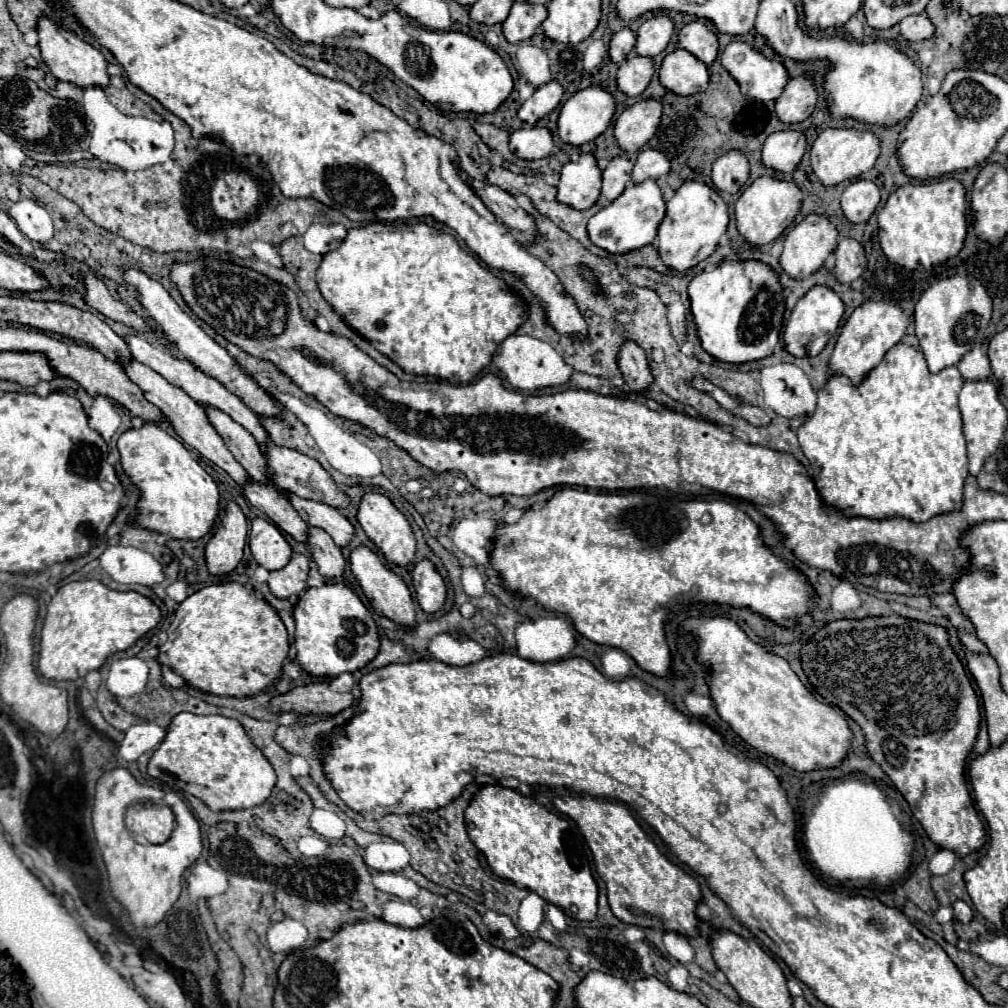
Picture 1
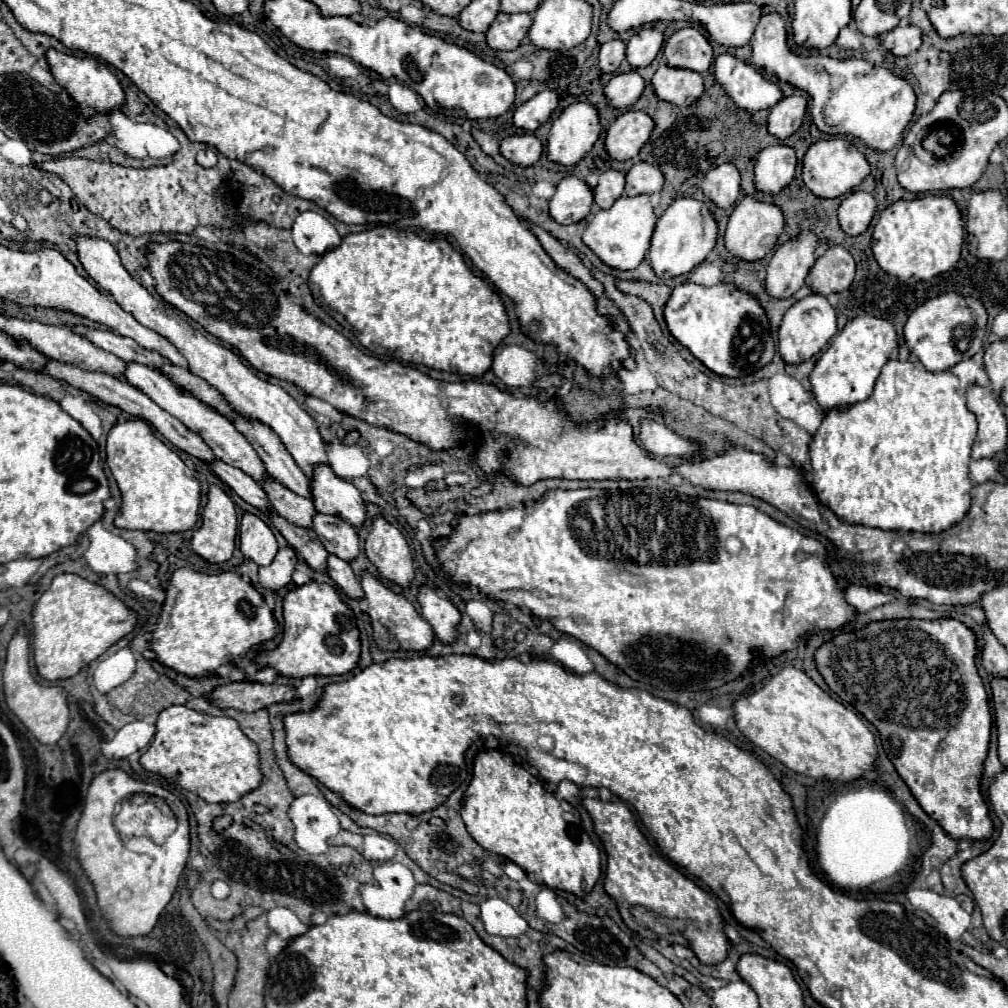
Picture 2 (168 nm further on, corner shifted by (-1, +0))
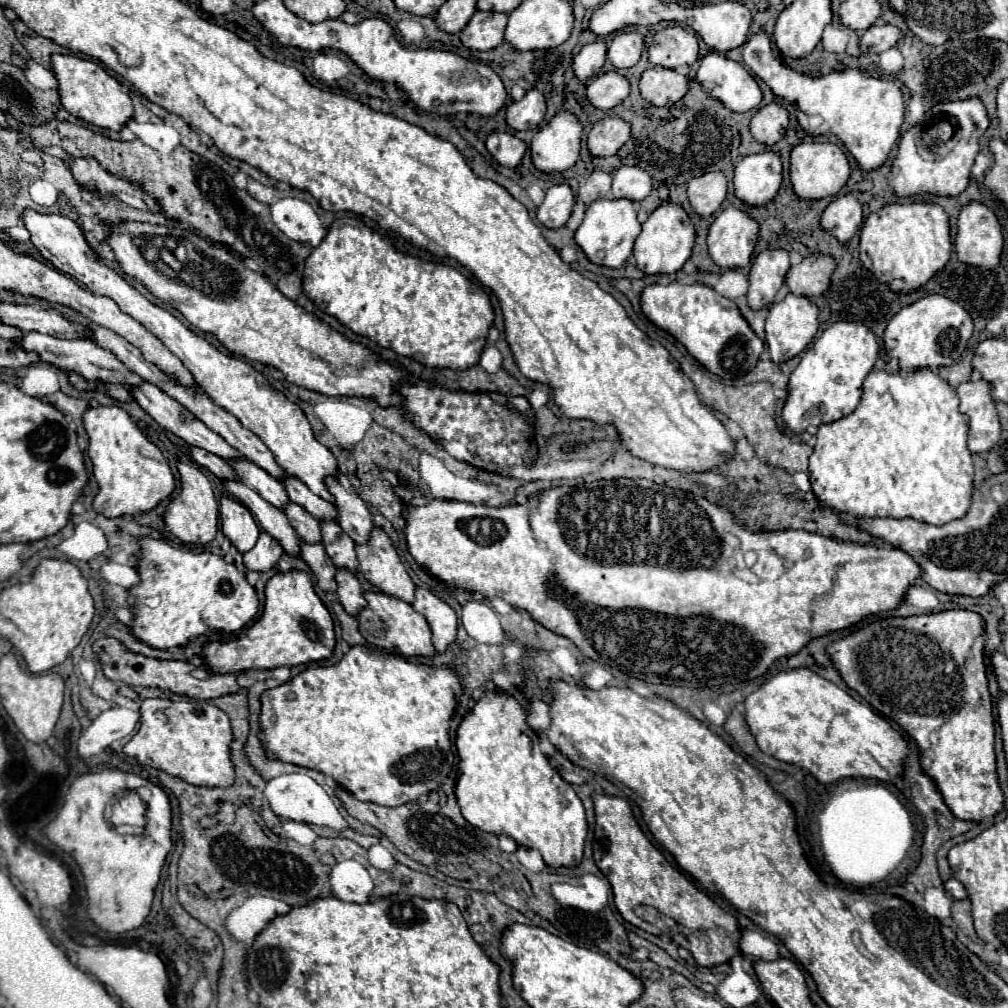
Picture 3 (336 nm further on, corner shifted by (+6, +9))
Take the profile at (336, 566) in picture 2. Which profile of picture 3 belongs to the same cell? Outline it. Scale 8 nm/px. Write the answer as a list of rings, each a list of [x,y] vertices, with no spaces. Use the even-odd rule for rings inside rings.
[[[337,569],[337,595],[339,595],[339,603],[343,605],[343,609],[357,617],[361,609],[367,607],[367,601],[363,597],[363,589],[361,589],[361,583],[357,581],[357,577],[353,573],[349,573],[347,569]]]

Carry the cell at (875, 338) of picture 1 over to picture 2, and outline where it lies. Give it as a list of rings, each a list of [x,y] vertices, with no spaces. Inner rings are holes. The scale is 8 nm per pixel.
[[[860,314],[852,318],[842,332],[838,332],[828,350],[820,356],[816,368],[810,374],[812,394],[824,410],[830,408],[844,408],[854,402],[866,400],[872,390],[874,382],[880,374],[880,368],[888,362],[892,350],[898,348],[898,332],[894,330],[892,322],[884,318],[876,318],[870,314]]]

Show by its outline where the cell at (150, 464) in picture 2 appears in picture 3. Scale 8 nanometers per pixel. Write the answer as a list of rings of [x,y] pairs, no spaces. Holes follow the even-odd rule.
[[[117,405],[89,407],[83,413],[83,427],[89,435],[87,455],[93,463],[93,477],[99,491],[93,499],[93,509],[105,517],[137,515],[151,511],[159,501],[175,489],[173,473],[161,451],[147,441],[139,427],[129,419],[129,415]]]

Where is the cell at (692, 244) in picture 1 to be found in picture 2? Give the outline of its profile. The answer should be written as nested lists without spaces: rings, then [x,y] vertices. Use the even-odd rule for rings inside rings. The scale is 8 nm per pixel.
[[[678,198],[674,200],[666,212],[660,216],[652,242],[648,260],[658,278],[672,278],[680,274],[688,274],[694,266],[706,260],[710,250],[718,240],[718,224],[702,200],[696,198]]]

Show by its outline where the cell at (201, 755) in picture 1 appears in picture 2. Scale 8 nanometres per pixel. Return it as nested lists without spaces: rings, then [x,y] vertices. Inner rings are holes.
[[[170,706],[160,712],[156,736],[142,754],[140,764],[154,774],[198,794],[208,804],[238,802],[262,784],[258,746],[226,716],[208,716],[186,706]]]

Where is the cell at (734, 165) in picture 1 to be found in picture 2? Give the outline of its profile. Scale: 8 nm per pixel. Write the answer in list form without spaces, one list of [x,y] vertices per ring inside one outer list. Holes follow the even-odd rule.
[[[732,162],[712,168],[702,184],[704,194],[720,208],[730,208],[740,194],[740,172]]]

